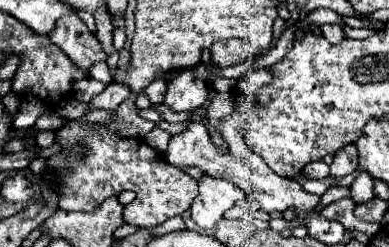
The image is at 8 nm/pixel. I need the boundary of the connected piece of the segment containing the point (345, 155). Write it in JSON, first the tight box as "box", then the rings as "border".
{"box":[329,145,357,179],"border":[[[345,145],[341,151],[333,155],[333,163],[329,165],[329,177],[341,179],[347,173],[353,173],[357,167],[357,147]]]}

